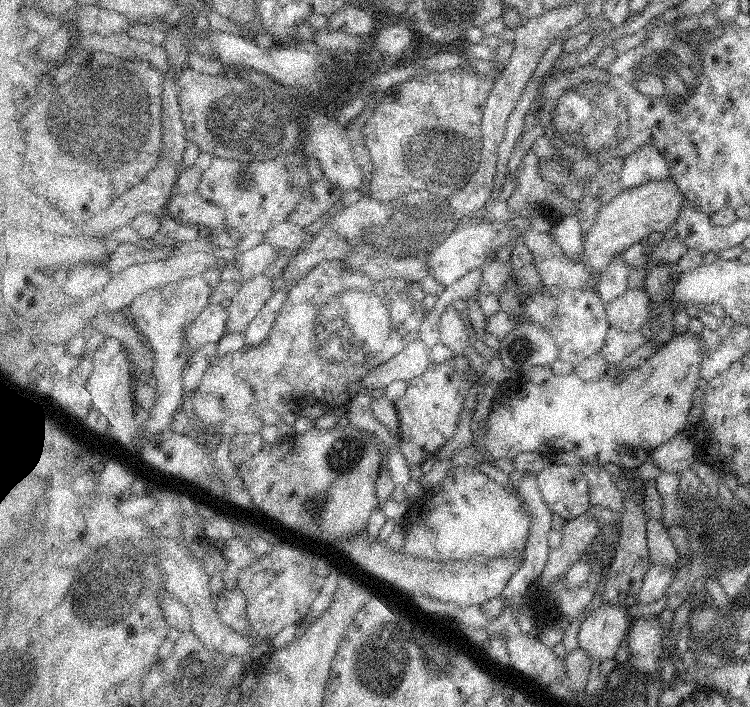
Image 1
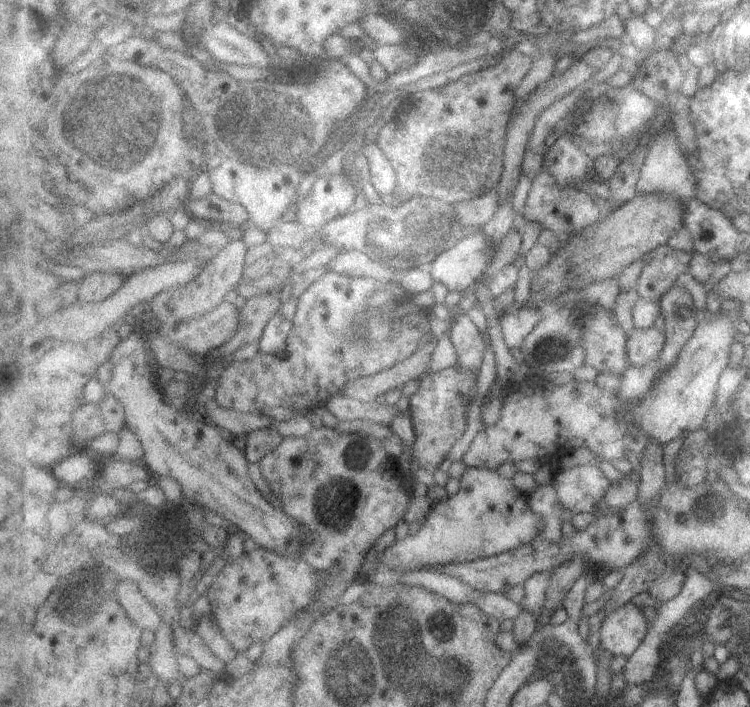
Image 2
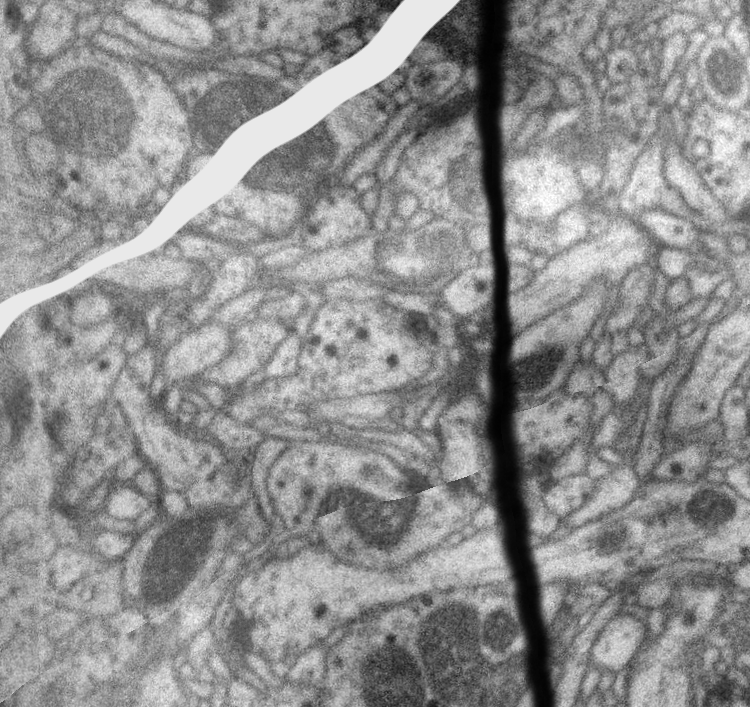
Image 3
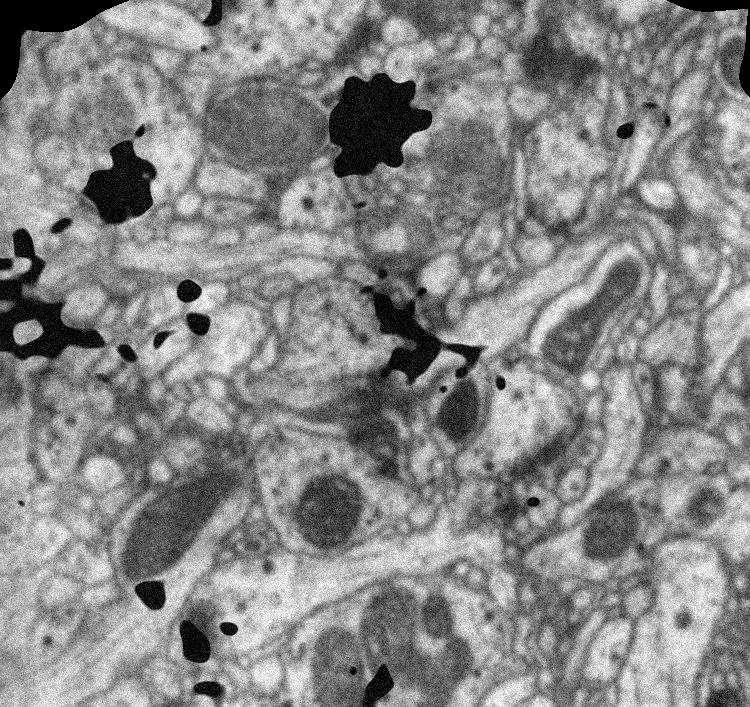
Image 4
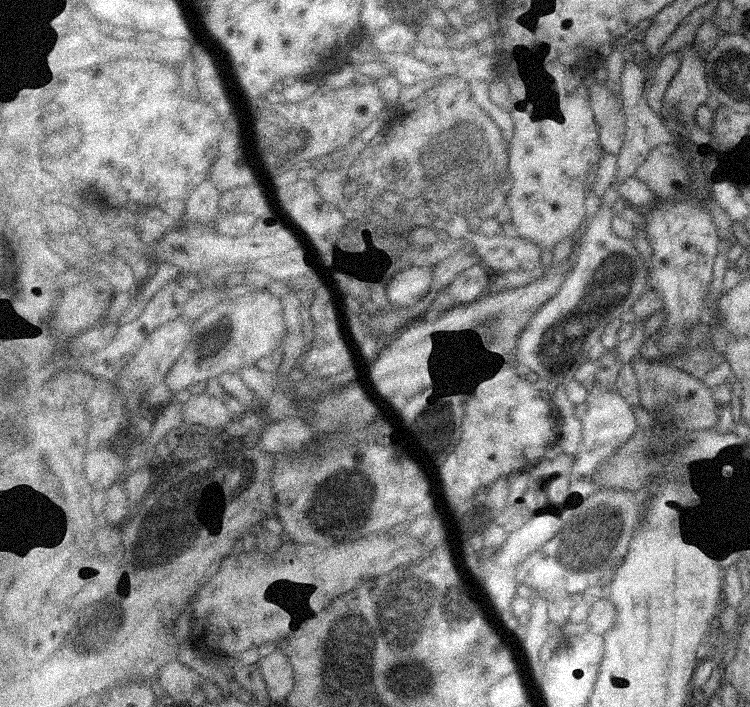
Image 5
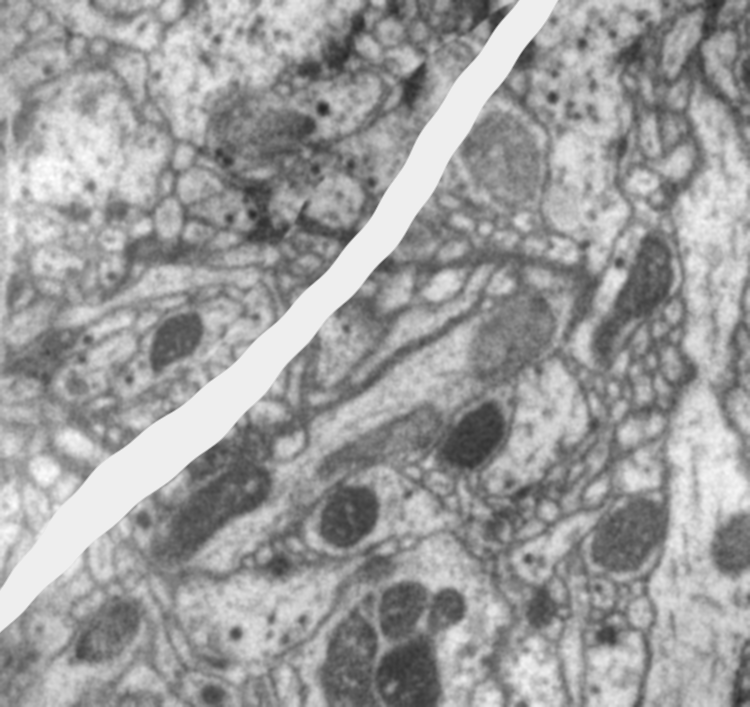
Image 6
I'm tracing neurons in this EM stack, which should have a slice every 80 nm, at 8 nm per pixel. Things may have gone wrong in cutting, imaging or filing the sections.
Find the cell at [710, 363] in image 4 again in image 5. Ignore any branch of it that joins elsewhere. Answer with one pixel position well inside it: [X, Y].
[749, 309]

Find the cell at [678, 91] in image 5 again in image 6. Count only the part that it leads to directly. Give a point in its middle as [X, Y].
[722, 50]

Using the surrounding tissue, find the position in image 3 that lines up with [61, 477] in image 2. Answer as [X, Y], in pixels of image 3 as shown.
[77, 512]

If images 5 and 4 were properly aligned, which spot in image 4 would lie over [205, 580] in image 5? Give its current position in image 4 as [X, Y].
[194, 585]

